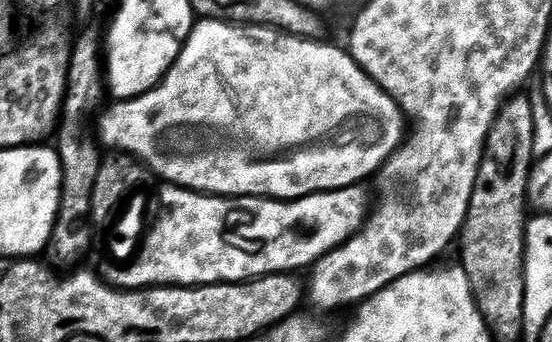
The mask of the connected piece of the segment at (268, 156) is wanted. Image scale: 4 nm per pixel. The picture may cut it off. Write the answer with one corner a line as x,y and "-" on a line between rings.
201,18
193,26
188,38
184,40
176,62
151,91
138,96
137,99
113,102
111,104
113,107
109,106
99,116
99,142
105,148
112,147
108,149
115,149
117,152
132,156
133,159
139,159
153,176
161,175
165,184
186,187
189,191
199,191
205,195
225,197
259,195
287,201
316,195
320,191
337,191
343,187
363,184
364,178
367,175
375,176
387,159
404,142
406,116
398,104
352,60
351,54
343,46
340,48
332,43
320,42
324,41
305,39
286,31
277,31
274,27
253,27
224,23
218,19

